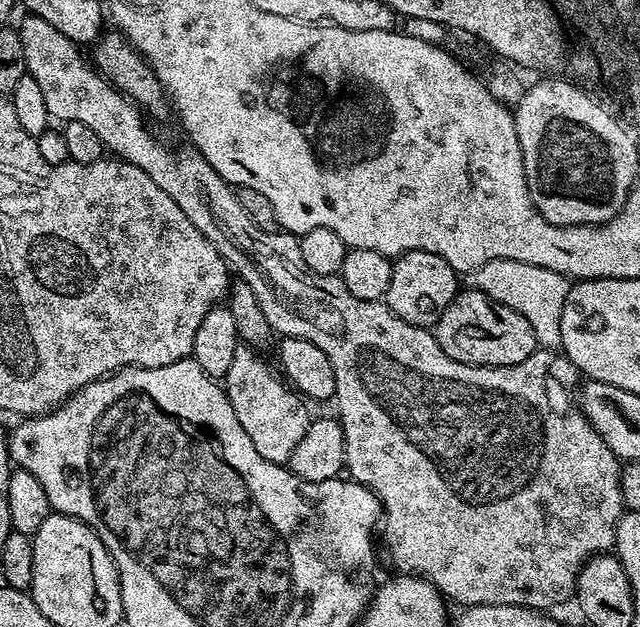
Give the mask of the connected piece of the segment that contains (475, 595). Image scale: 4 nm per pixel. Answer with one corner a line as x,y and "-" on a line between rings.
23,16
23,21
16,25
20,35
20,43
24,43
24,63
28,76
36,79
41,93
44,94
44,103
48,106
51,118
55,122
65,123
75,121
85,123
87,127
92,127
96,135
100,135
103,146
110,149
115,158
132,163
140,167
160,187
160,191
168,191
172,199
196,223
196,227
204,234
213,245
222,248
222,258
226,264
241,280
252,287
256,299
260,299
260,311
268,319
271,330
282,337
295,337
296,339
308,339
308,343
316,343
324,355
328,355
328,363
332,363
332,371
336,375
336,391
333,400
338,401
337,416
342,422
344,431
344,443
346,444
346,464
345,472
349,480
360,483
368,487
378,496
378,501
382,504
384,514
384,525
386,521
386,533
390,536
390,553
398,560
398,565
405,574
415,577
422,577
428,583
436,586
439,593
447,602
455,601
458,607
468,605
519,605
529,609
540,609
543,611
554,611
557,605
562,605
566,600
575,596
578,587
578,576
584,567
584,563
591,557
599,553
610,553
614,549
616,539
616,527
621,519
624,506
622,504
622,488
620,479
622,478
622,465
616,454
600,439
598,432
590,426
586,416
582,414
581,408
576,404
576,397
570,392
575,389
580,381
580,374
574,365
561,351
555,351
550,347
539,347
534,350
524,363
515,365
469,365
460,363
448,355
440,347
440,343
434,337
430,329
421,329
419,325
409,325
400,319
382,301
365,301
356,299
344,287
341,276
317,278
313,273
304,267
304,259
300,256
298,237
293,233
279,231
263,231
261,227
256,227
252,223
252,218
248,216
248,211
240,207
235,186
229,185
225,179
215,169
210,166
208,159
204,159
201,153
189,151
190,153
173,153
166,145
161,145
156,138
150,134
150,129
146,126
147,118
143,110
135,105
126,94
114,88
89,60
82,58
83,50
79,48
75,41
68,39
52,23
44,23
44,19
39,17

